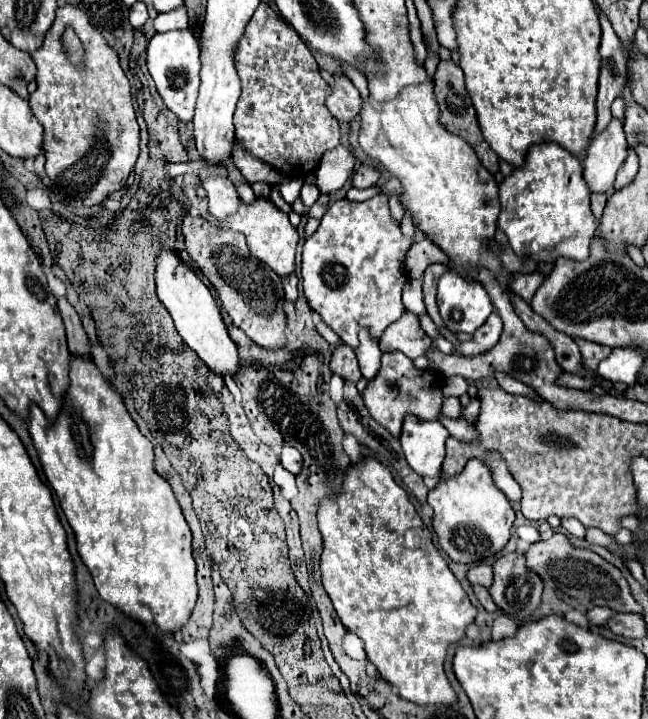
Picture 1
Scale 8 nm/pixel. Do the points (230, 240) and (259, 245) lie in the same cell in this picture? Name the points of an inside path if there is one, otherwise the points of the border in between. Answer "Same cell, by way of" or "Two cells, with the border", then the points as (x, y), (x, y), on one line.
Two cells, with the border (224, 224), (228, 229), (244, 234), (249, 252), (254, 257), (257, 257), (257, 260), (273, 269), (281, 278)

